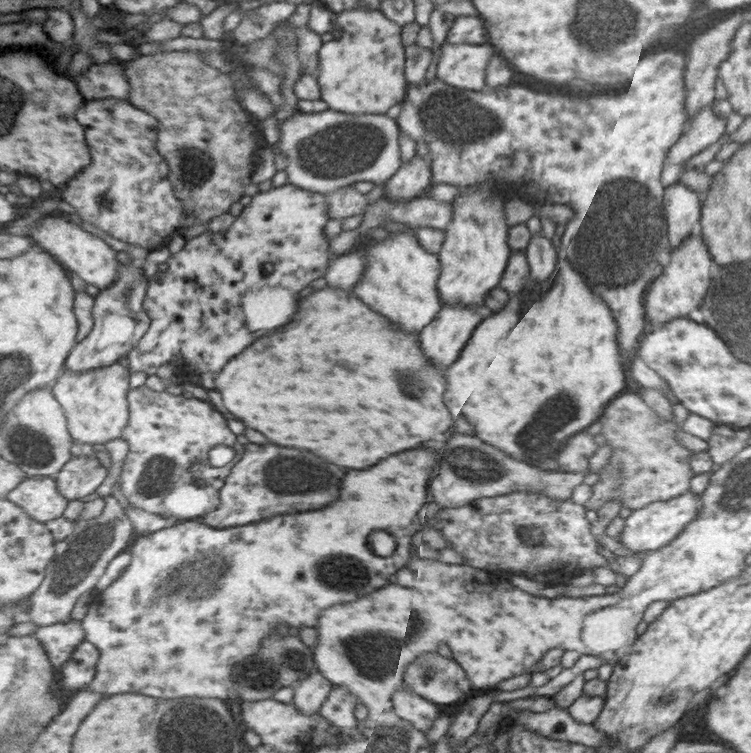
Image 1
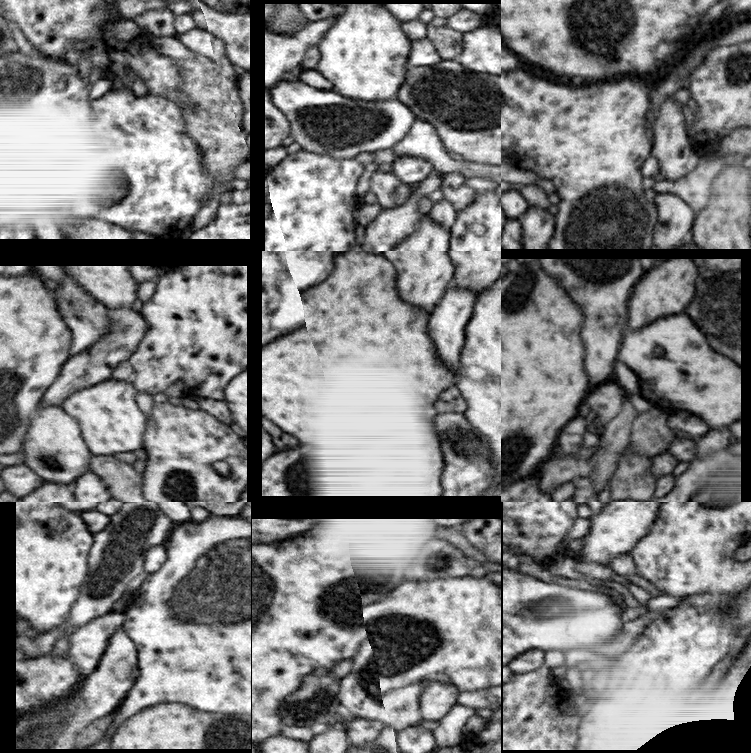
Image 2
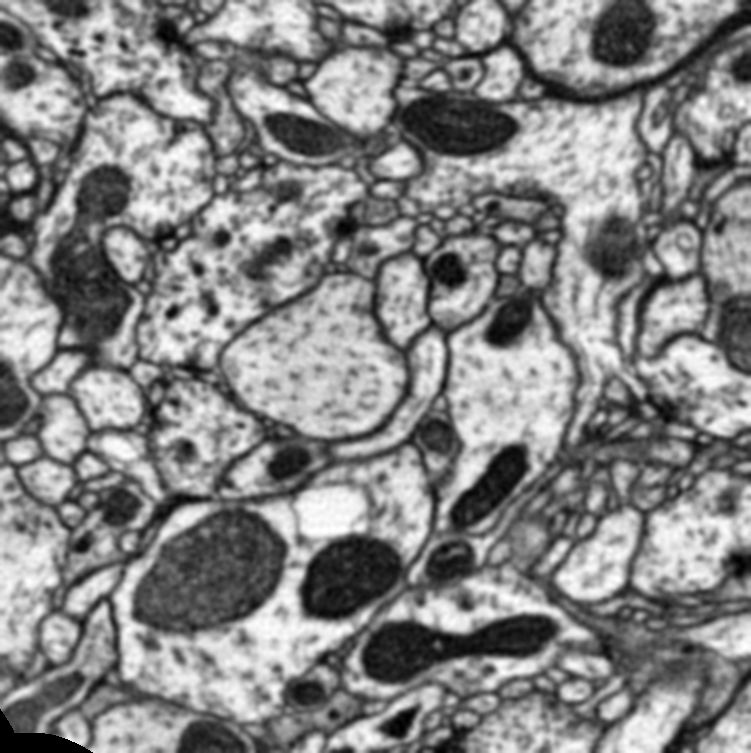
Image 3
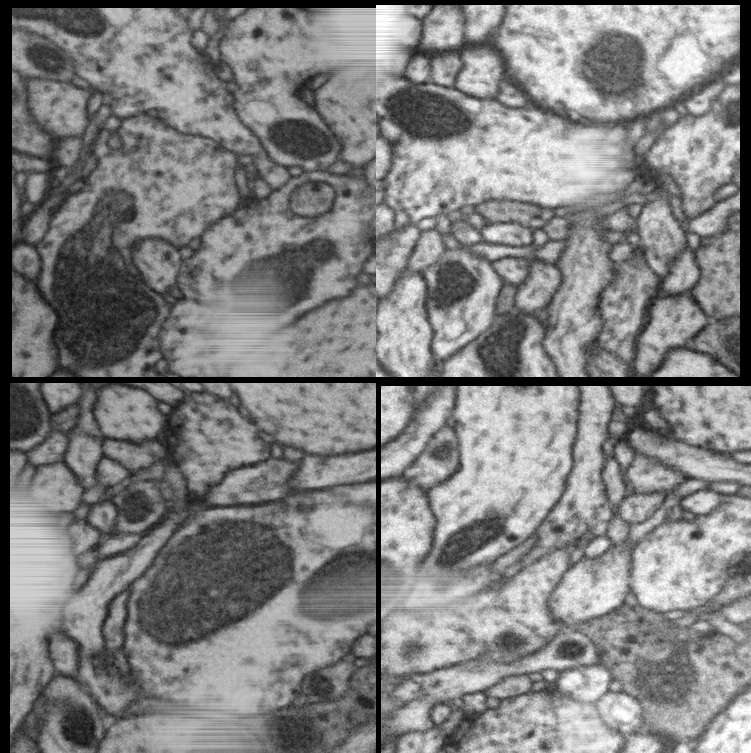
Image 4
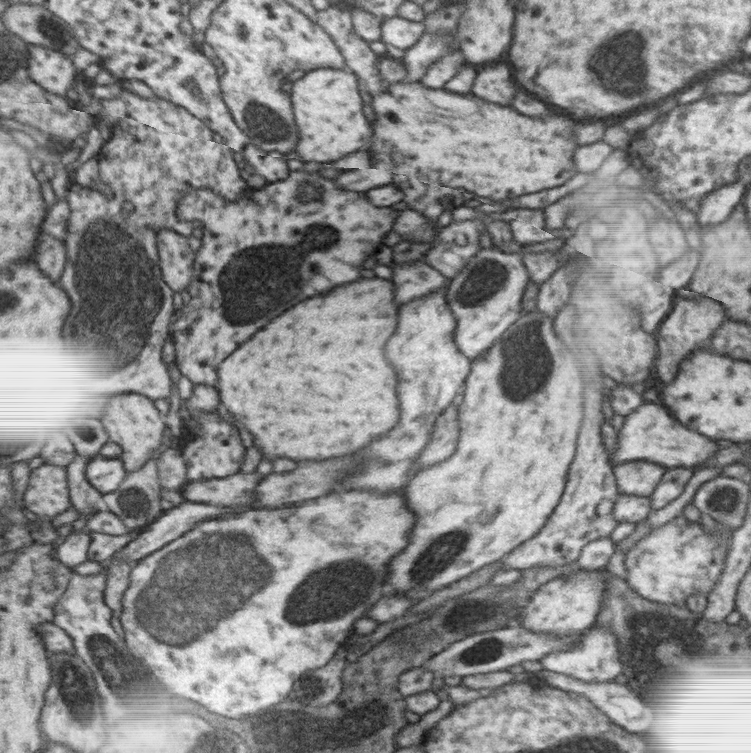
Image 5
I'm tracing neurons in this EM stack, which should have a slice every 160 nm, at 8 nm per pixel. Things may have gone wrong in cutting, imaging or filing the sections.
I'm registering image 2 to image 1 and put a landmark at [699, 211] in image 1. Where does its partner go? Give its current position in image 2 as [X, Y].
[688, 206]

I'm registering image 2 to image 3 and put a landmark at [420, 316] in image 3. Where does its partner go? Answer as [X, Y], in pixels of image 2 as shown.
[440, 300]

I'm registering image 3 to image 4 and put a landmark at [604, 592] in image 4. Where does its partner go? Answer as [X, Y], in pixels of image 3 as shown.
[598, 582]

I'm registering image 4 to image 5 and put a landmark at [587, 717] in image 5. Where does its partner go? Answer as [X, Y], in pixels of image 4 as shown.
[588, 722]

